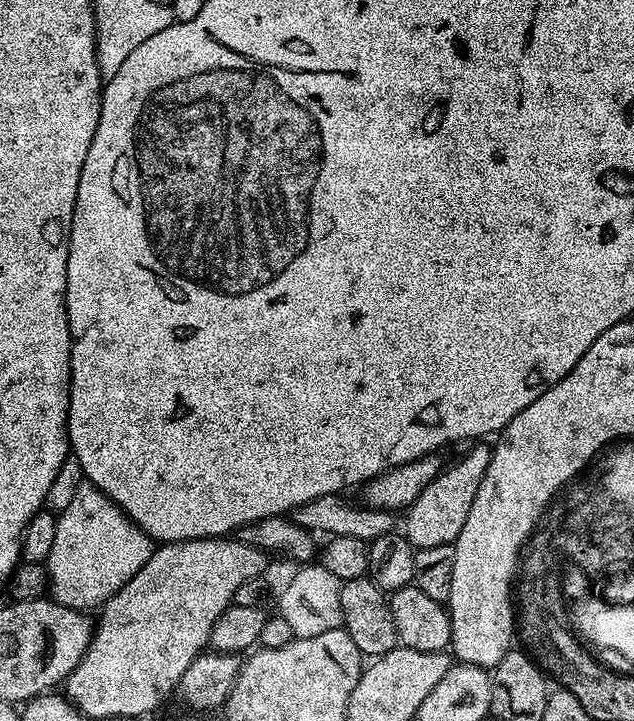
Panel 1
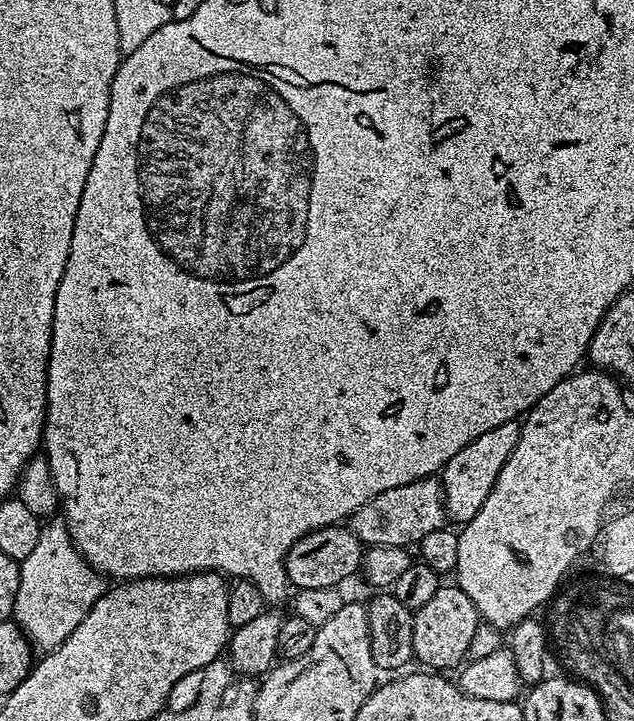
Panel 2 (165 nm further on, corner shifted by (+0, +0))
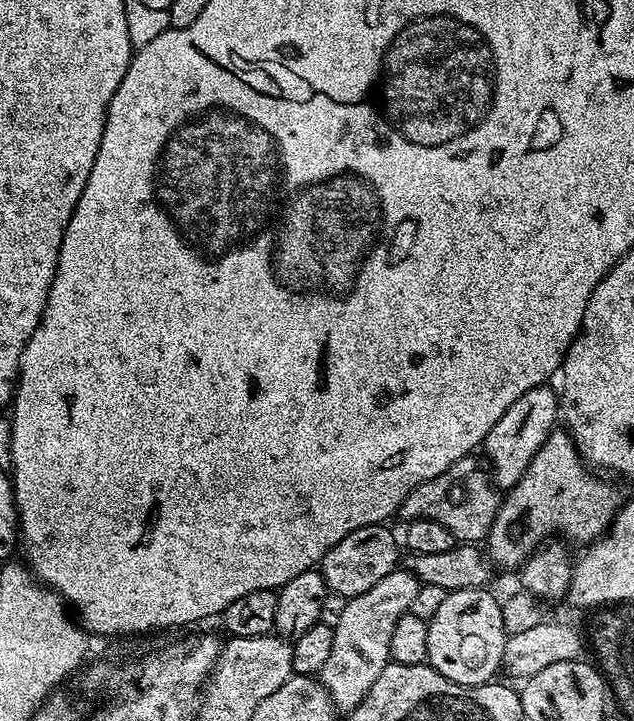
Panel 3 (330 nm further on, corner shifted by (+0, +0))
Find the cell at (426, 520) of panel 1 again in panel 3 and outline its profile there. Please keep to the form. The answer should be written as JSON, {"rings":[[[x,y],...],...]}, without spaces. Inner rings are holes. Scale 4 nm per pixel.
{"rings":[[[541,386],[526,390],[526,394],[522,394],[522,398],[518,398],[518,402],[514,402],[514,406],[510,406],[510,410],[506,410],[506,414],[498,418],[498,422],[494,422],[490,434],[486,434],[482,448],[483,451],[492,452],[490,472],[497,489],[512,488],[522,478],[522,474],[526,474],[534,454],[542,450],[542,442],[546,442],[546,438],[557,431],[561,412],[557,389]]]}

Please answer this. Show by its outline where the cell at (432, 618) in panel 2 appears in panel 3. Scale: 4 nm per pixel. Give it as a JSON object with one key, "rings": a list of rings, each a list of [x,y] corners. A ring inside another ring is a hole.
{"rings":[[[487,587],[463,588],[446,594],[434,618],[428,620],[426,634],[427,663],[442,678],[467,688],[489,683],[504,662],[504,647],[508,632],[500,609],[501,601],[488,593]]]}

